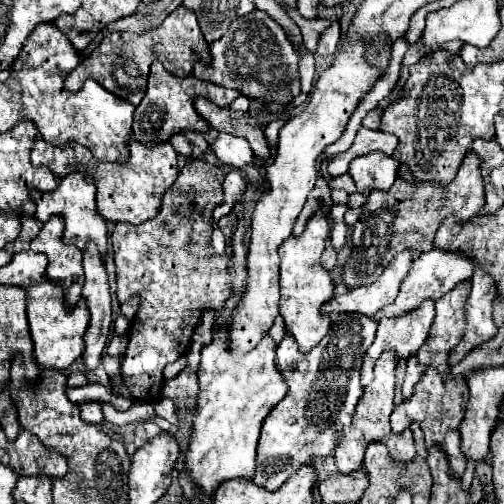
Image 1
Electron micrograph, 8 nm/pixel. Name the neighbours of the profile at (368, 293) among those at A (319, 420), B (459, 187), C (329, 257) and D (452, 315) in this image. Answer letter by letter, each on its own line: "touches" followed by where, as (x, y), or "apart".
A: touches (360, 314)
B: touches (384, 268)
C: apart
D: apart

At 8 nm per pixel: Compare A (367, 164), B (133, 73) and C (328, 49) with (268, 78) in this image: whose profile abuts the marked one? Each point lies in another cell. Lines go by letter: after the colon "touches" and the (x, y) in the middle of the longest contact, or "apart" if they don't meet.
A: apart
B: touches (202, 61)
C: apart

